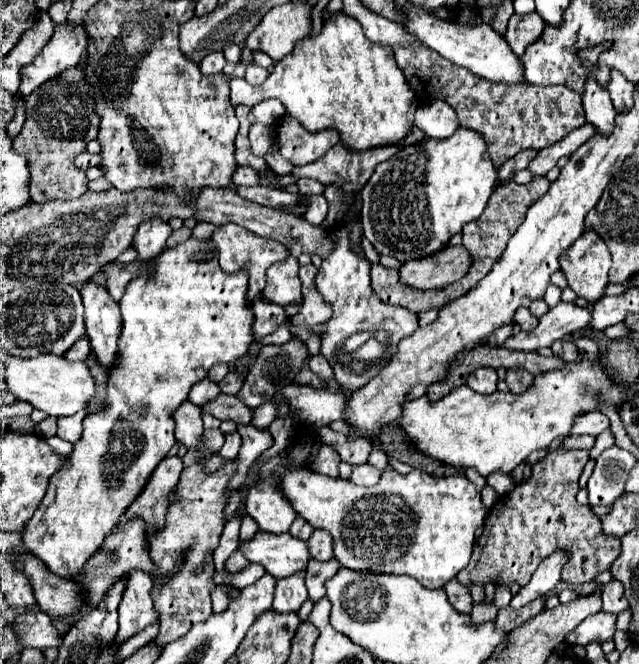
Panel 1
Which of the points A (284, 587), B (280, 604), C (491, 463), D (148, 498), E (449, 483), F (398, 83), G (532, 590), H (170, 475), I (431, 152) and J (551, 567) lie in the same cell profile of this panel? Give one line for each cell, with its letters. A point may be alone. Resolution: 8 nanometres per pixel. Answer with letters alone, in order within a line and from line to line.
A B
C
D H
E
F
G J
I

